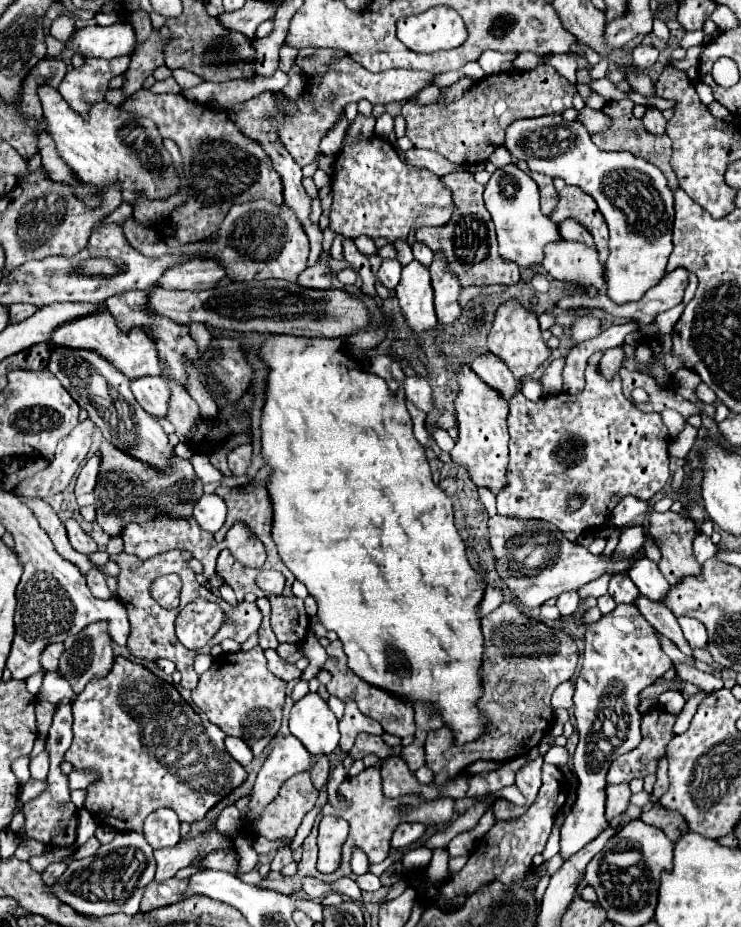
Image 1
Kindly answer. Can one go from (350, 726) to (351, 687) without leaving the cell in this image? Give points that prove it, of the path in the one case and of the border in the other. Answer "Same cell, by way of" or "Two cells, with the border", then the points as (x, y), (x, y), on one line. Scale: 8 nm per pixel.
Two cells, with the border (346, 703), (353, 700), (363, 715), (369, 716), (372, 720), (377, 720), (382, 725), (385, 733)

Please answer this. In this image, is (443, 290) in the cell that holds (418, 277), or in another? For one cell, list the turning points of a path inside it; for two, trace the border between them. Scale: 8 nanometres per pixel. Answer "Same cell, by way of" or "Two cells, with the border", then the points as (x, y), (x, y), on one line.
Two cells, with the border (429, 269), (429, 273), (431, 276), (431, 285), (434, 291), (433, 303), (435, 306), (435, 313), (437, 316), (437, 324)

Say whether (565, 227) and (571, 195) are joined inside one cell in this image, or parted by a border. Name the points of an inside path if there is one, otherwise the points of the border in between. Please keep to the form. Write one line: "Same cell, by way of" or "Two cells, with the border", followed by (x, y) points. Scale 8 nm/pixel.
Two cells, with the border (559, 223), (562, 223), (564, 220), (567, 219), (574, 219), (576, 220), (576, 222), (579, 222), (592, 235), (592, 238), (595, 242), (595, 249)

